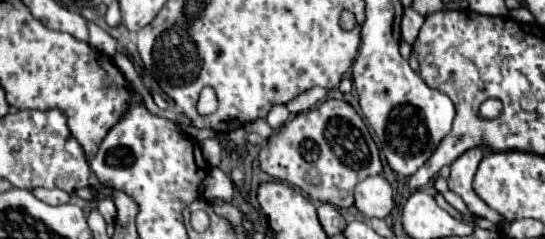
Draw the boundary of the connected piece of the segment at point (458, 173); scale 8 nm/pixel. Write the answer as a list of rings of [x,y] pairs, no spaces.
[[[477,145],[473,149],[467,149],[463,155],[459,155],[453,163],[451,163],[451,177],[447,179],[449,181],[449,189],[453,193],[457,193],[465,203],[467,207],[477,215],[477,217],[483,217],[483,219],[489,219],[493,223],[499,223],[503,221],[497,211],[493,211],[473,189],[473,177],[475,177],[475,171],[479,167],[479,161],[489,153],[487,145]]]

